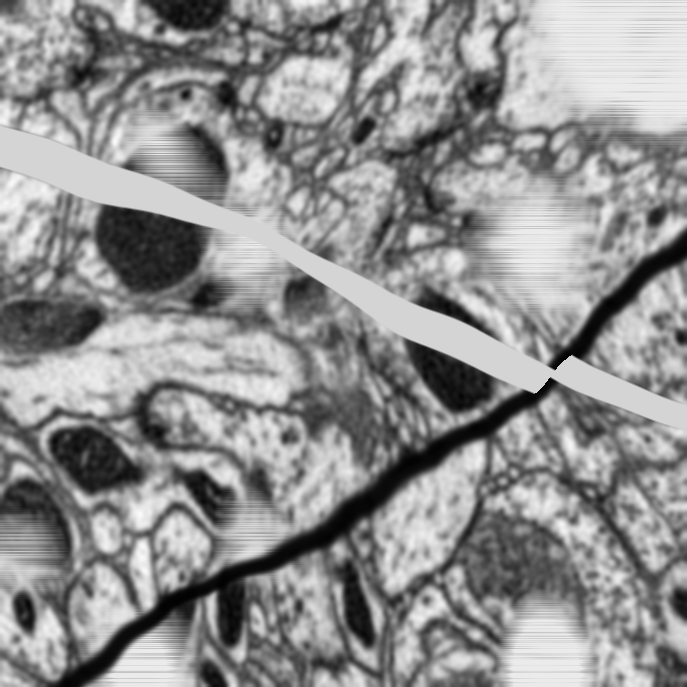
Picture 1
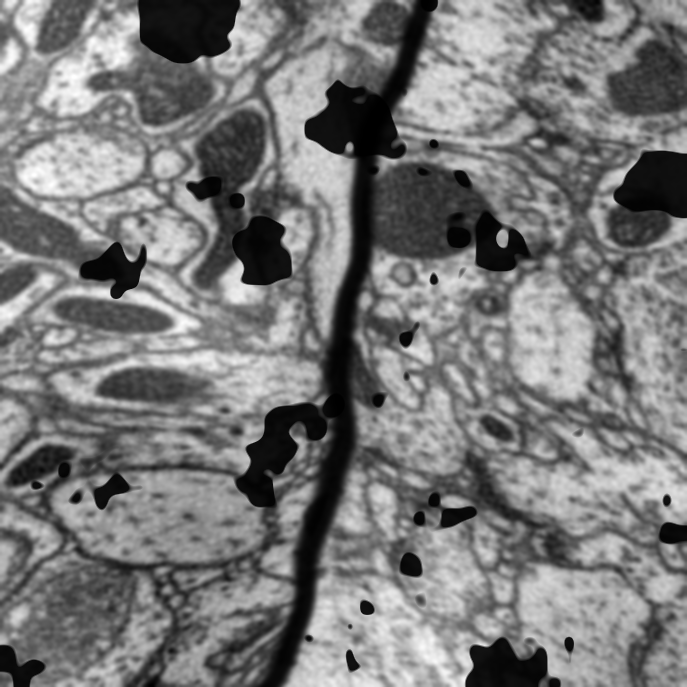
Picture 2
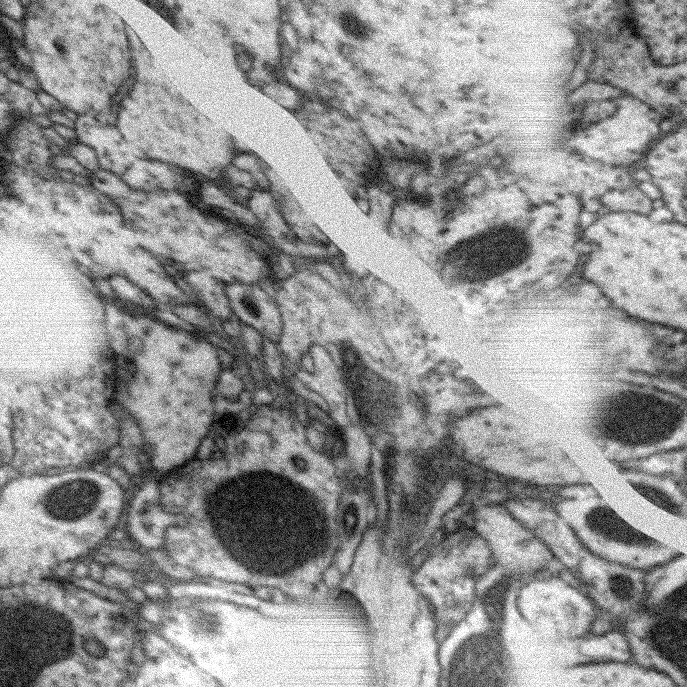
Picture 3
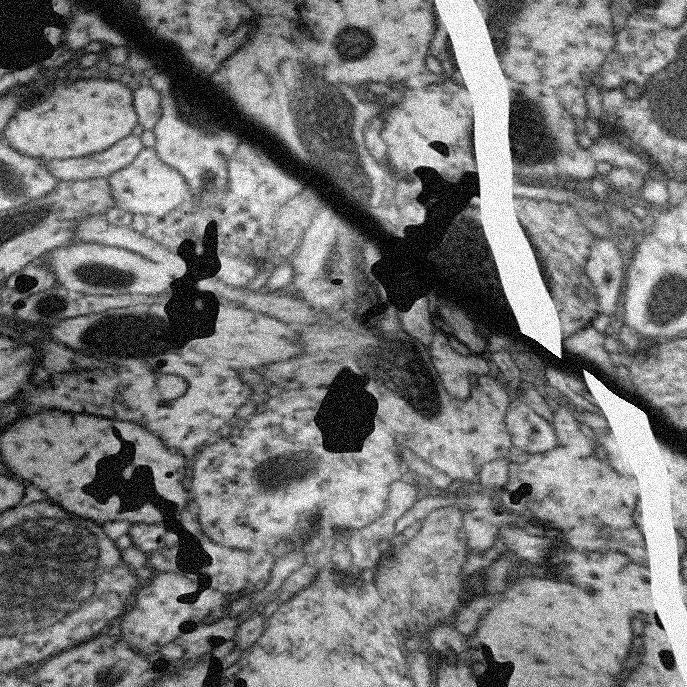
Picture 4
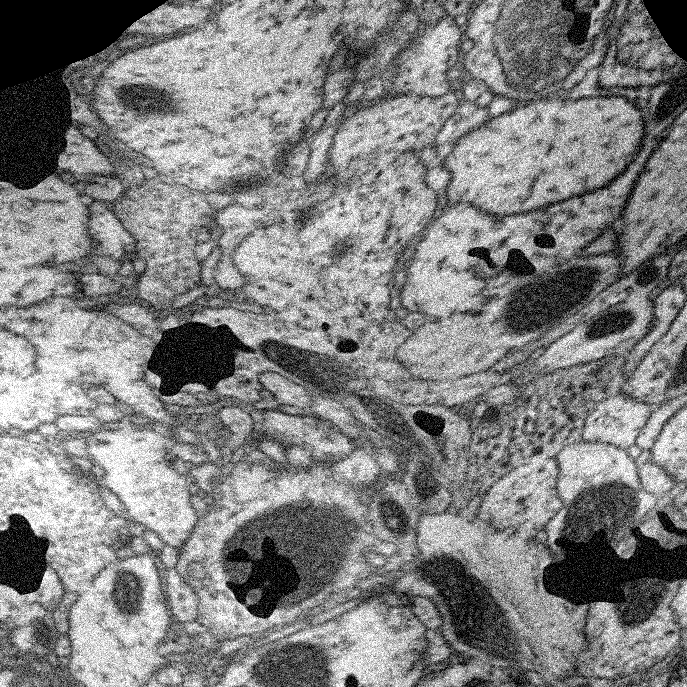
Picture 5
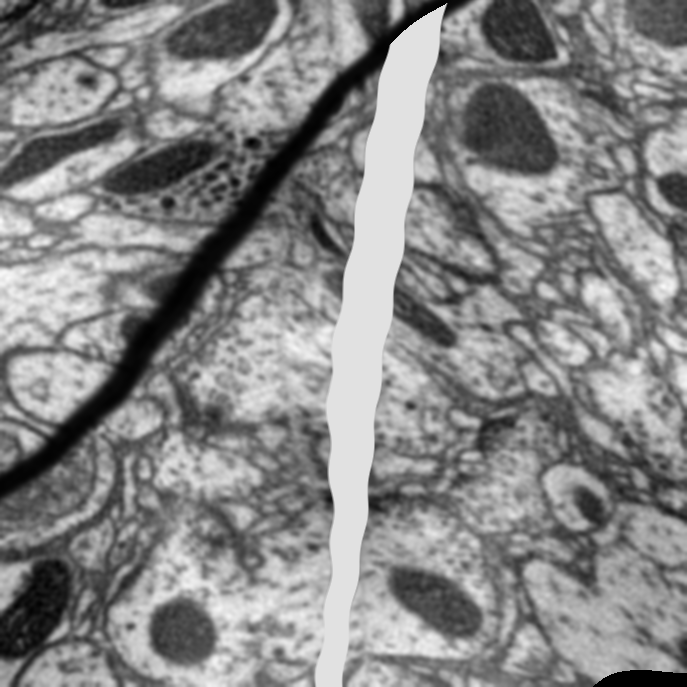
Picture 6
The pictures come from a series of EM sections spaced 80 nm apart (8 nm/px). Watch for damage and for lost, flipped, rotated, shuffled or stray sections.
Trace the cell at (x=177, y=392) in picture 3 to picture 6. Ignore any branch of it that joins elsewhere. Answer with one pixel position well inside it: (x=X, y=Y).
(x=647, y=255)

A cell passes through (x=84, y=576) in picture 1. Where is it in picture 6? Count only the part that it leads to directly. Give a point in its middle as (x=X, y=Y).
(x=54, y=95)

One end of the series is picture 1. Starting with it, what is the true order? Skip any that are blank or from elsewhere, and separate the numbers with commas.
1, 2, 3, 4, 5, 6

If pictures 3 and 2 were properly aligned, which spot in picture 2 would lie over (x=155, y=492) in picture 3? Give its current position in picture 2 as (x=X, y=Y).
(x=562, y=234)

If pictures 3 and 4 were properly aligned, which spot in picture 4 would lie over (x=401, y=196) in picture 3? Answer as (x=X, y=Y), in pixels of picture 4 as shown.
(x=358, y=534)

